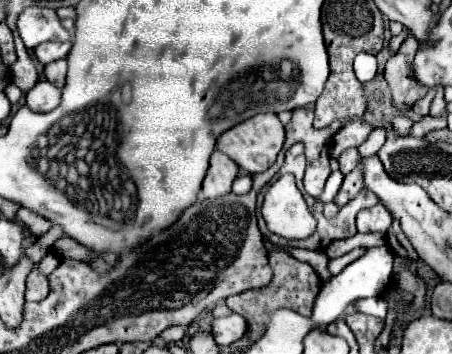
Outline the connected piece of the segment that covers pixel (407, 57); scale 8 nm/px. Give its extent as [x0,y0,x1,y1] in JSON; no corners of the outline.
[384,34,428,112]

